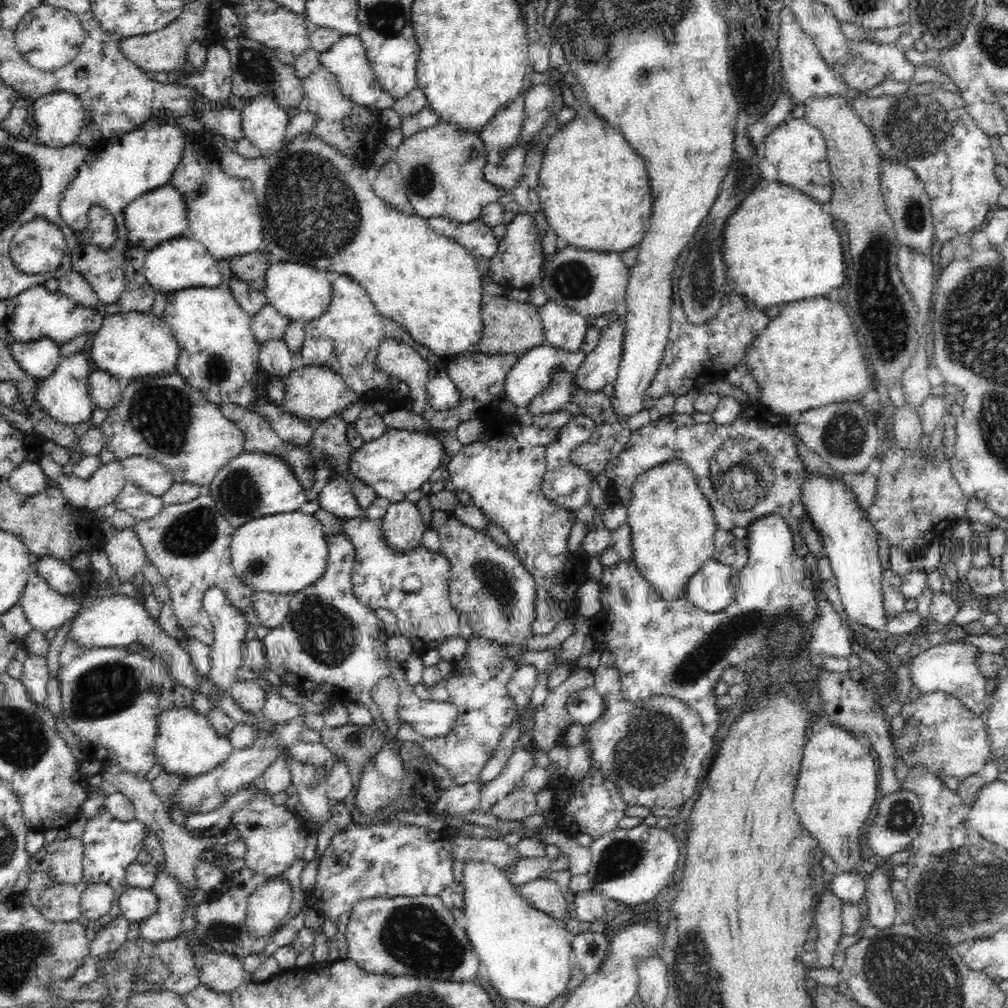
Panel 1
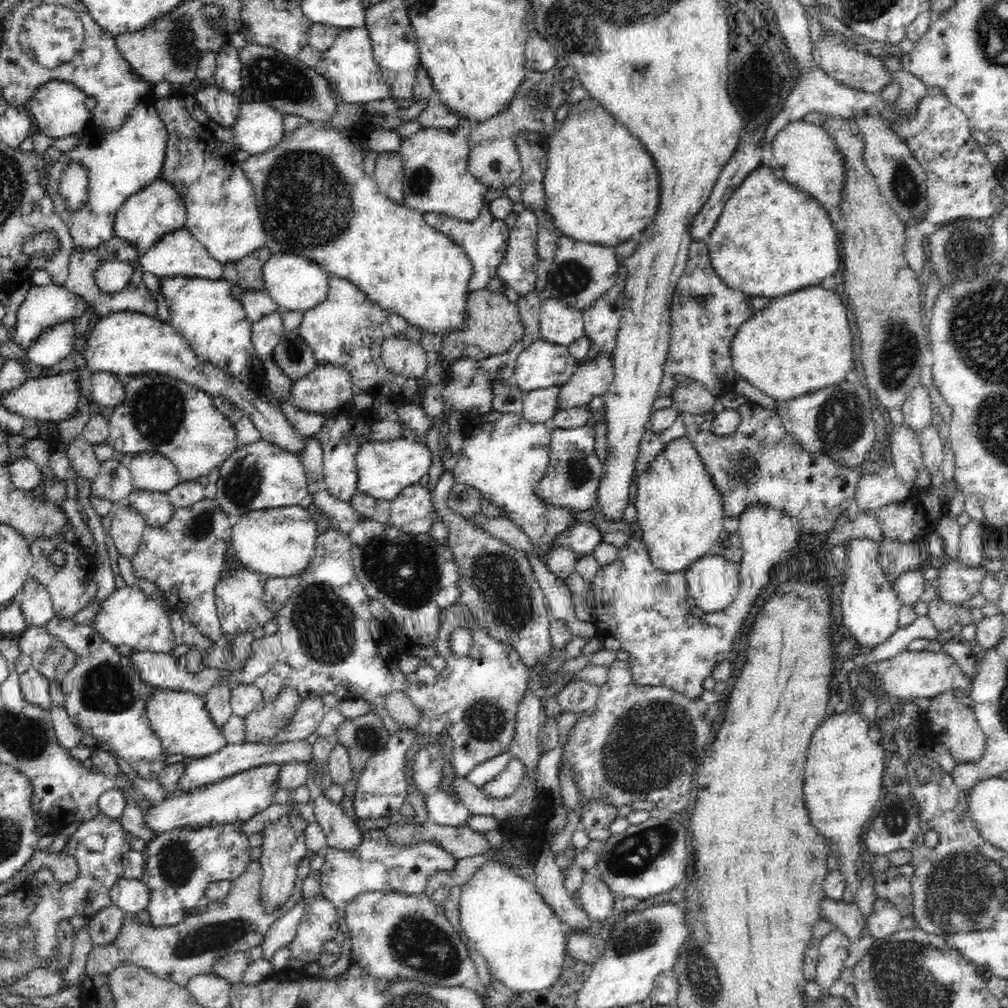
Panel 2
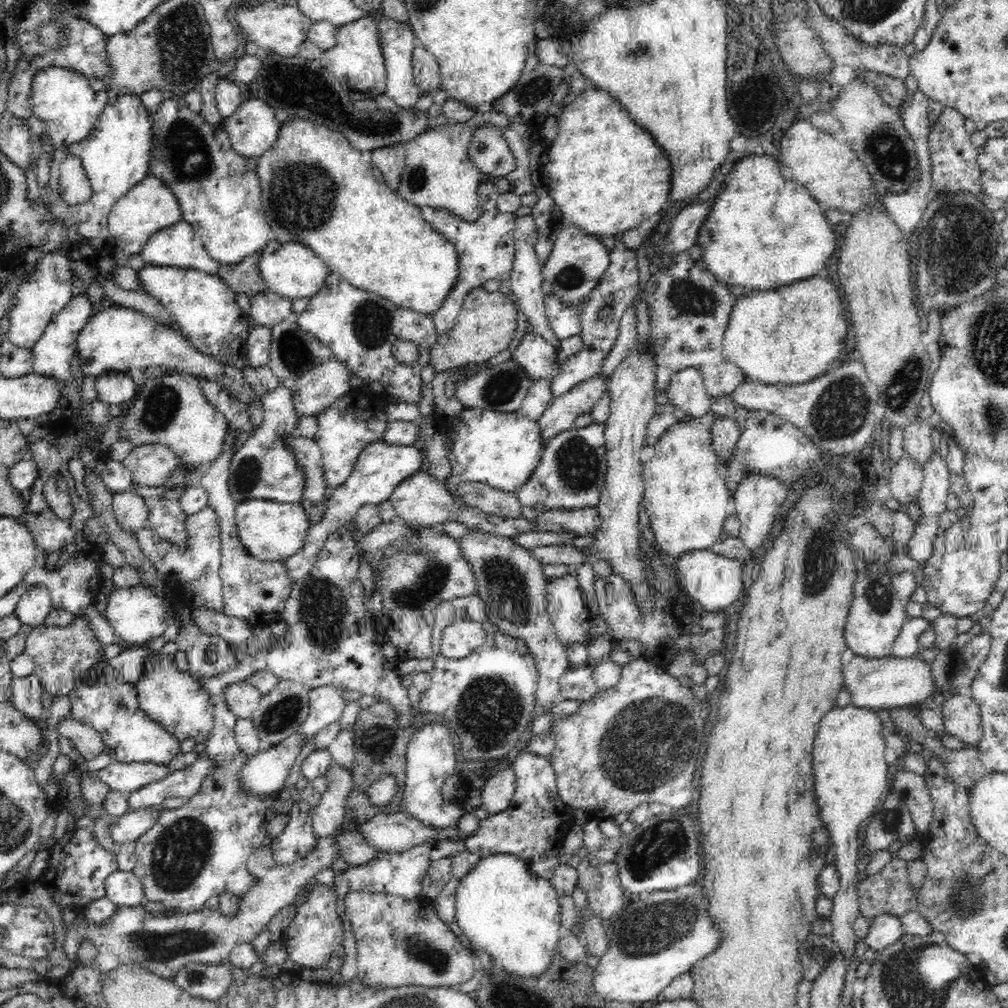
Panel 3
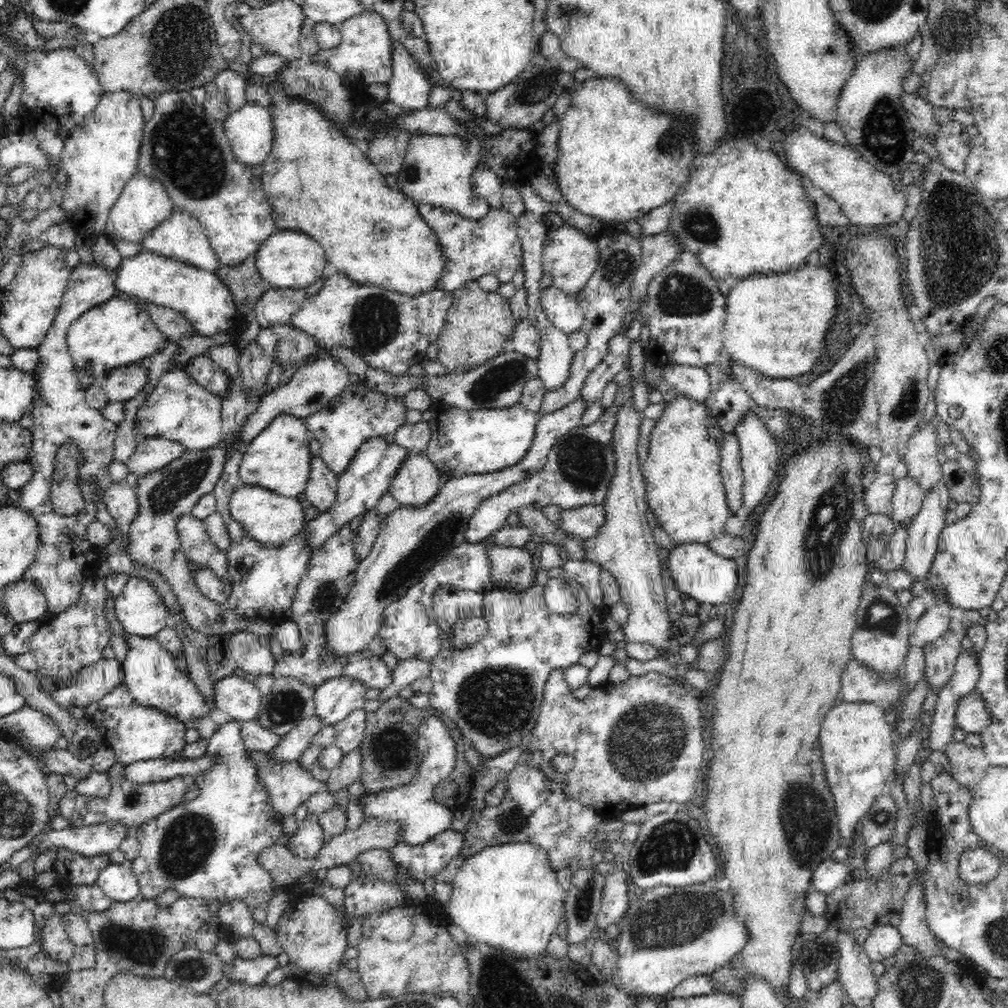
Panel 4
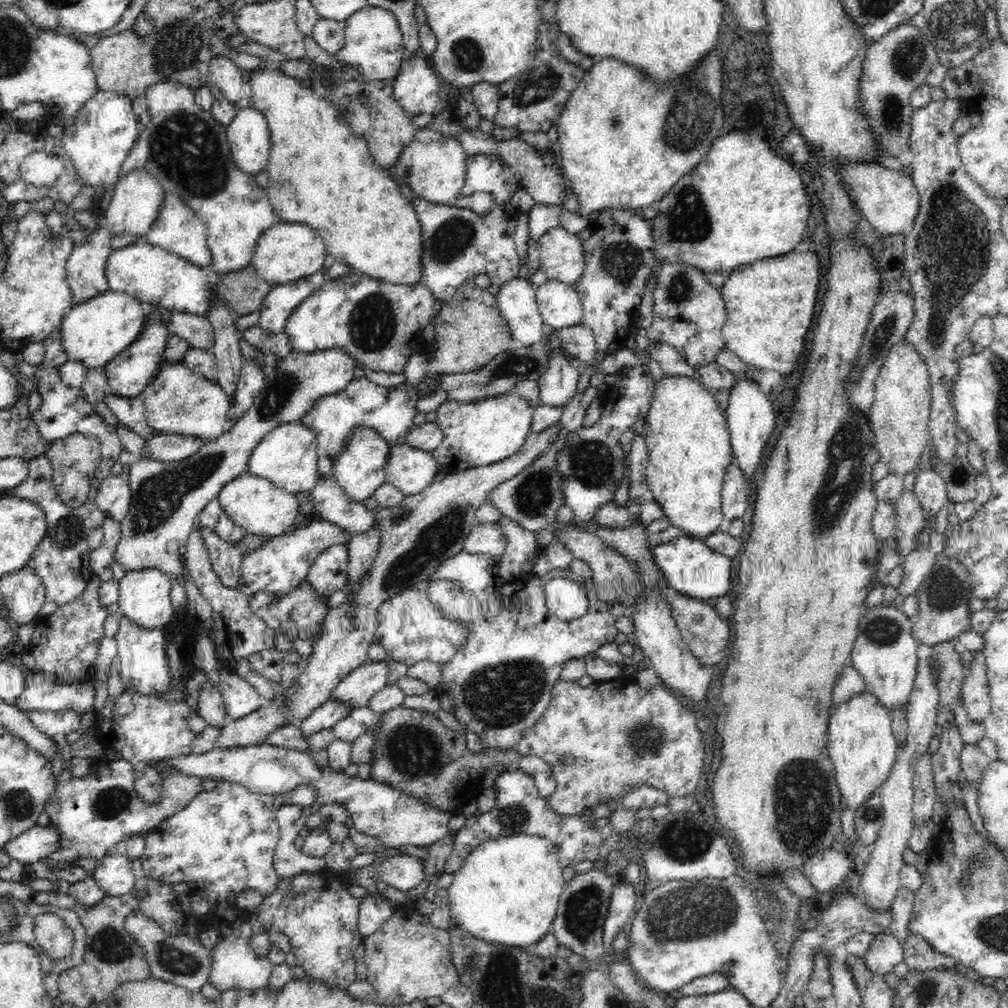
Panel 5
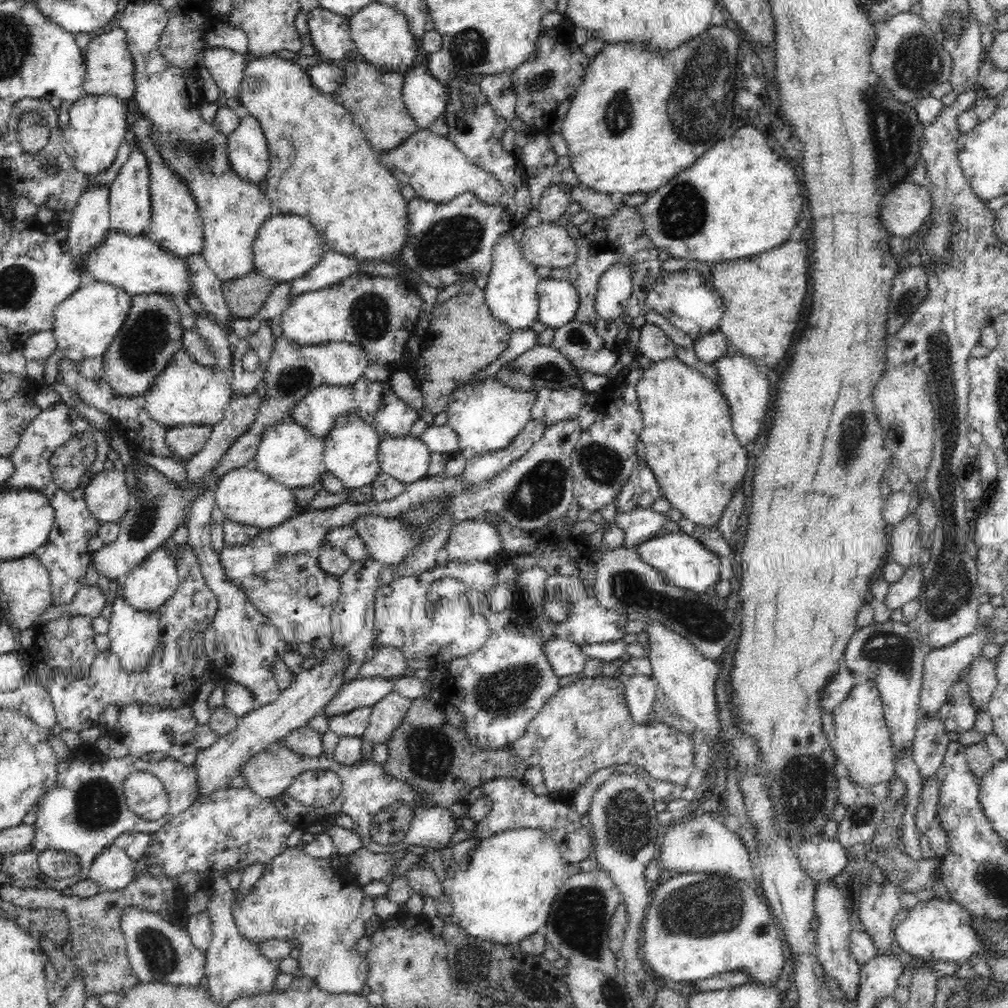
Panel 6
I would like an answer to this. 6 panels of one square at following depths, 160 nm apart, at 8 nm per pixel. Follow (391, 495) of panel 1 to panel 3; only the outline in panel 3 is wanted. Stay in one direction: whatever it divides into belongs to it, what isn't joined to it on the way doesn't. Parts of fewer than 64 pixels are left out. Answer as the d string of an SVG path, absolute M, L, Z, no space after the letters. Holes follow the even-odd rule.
M384 440L367 444L359 454L345 484L330 492L326 500L326 512L324 512L322 520L308 530L302 550L298 550L298 554L294 554L294 556L285 561L285 566L288 567L288 575L290 575L292 582L300 580L310 572L318 561L319 553L329 536L334 535L334 532L337 532L340 528L348 527L355 521L362 506L378 506L385 500L390 499L394 490L398 488L398 484L401 484L402 480L410 478L410 476L414 476L414 473L418 472L420 468L422 468L421 453L413 444L398 446L388 444Z

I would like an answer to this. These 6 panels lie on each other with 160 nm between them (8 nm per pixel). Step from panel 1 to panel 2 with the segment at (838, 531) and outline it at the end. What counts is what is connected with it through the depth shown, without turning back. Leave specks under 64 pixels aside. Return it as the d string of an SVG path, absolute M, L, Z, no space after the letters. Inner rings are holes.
M860 538L842 544L847 548L847 563L843 570L845 580L840 596L844 627L860 646L874 648L890 638L899 628L900 601L878 561L878 543Z

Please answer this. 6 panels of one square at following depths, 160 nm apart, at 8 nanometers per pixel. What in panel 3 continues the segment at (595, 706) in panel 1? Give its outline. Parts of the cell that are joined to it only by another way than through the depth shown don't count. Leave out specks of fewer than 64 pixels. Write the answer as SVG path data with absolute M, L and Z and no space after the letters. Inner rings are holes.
M589 664L568 669L560 679L560 699L578 701L584 704L599 691L593 679L592 668Z

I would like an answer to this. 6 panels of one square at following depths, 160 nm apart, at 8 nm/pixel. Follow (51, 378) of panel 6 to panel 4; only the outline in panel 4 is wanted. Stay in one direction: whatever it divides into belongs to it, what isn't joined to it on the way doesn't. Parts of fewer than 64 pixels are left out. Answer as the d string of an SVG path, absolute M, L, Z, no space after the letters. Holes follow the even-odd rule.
M121 295L79 316L70 325L66 340L74 364L94 378L104 378L108 371L142 361L161 351L168 342L138 301Z

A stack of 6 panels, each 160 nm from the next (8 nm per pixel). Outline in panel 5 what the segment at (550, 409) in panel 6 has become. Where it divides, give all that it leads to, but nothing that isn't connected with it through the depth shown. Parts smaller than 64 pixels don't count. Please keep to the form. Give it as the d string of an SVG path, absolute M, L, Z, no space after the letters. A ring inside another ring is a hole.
M544 338L544 350L548 355L548 369L537 380L539 386L539 402L548 406L564 408L574 396L580 376L580 360L568 355L555 342Z

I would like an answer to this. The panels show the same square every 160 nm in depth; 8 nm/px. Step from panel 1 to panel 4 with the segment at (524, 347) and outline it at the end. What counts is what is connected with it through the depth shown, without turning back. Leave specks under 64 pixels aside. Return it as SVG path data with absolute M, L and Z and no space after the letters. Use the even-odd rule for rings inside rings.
M470 280L453 292L453 303L435 340L438 347L437 361L450 371L466 370L468 366L484 364L508 344L514 324L510 300L494 291L484 291L476 281Z

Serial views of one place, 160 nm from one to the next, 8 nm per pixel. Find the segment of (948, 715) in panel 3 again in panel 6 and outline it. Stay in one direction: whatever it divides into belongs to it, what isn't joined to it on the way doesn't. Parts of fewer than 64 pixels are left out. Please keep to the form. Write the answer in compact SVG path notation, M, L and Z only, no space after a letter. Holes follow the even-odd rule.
M982 655L978 656L972 661L965 678L974 708L980 711L987 709L998 684L994 660Z

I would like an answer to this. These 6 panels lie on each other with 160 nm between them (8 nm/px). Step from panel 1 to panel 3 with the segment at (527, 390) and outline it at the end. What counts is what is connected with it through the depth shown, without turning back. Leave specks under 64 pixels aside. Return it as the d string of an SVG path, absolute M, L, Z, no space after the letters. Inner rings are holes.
M526 333L516 347L513 359L524 367L530 379L551 381L559 371L555 348L538 333Z

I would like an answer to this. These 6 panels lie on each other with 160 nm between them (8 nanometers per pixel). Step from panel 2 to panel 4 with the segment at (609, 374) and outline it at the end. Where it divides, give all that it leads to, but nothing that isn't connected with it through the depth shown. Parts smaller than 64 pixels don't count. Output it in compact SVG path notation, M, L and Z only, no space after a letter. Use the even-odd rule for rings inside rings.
M578 396L564 408L540 415L531 447L518 464L488 475L464 474L450 478L446 484L441 484L438 496L434 496L430 504L420 508L400 506L390 516L383 518L374 547L370 555L359 563L350 592L340 610L326 622L325 652L340 658L344 654L354 655L366 650L372 638L382 629L383 610L392 601L398 600L410 586L415 585L436 561L442 561L451 549L467 542L464 536L467 525L486 498L506 491L506 488L540 472L554 444L561 436L581 424L582 415L588 406L588 402Z

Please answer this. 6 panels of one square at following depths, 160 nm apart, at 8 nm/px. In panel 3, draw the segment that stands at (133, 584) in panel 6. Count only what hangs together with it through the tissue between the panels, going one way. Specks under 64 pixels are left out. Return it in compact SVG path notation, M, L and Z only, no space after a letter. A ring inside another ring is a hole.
M146 585L132 588L108 588L108 602L105 619L114 628L118 638L131 645L149 646L153 640L162 636L167 629L167 607L153 589Z

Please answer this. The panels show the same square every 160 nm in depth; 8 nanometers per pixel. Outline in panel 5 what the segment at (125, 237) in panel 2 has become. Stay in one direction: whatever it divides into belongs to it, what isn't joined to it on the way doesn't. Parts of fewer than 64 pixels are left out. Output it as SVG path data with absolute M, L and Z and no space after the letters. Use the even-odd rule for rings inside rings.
M136 167L126 176L120 177L116 184L114 195L104 215L106 227L113 235L130 234L144 238L157 219L164 193L165 188L156 177L150 175L144 167Z

